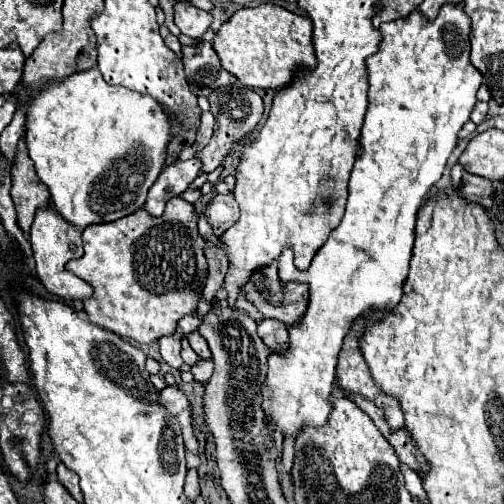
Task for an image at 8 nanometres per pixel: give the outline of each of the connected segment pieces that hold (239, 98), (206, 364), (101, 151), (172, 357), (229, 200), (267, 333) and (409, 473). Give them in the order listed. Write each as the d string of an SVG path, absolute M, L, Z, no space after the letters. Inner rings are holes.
M228 86L222 90L214 90L210 96L210 112L216 116L216 130L212 140L208 142L206 148L202 148L196 156L202 160L204 168L202 172L212 172L216 166L222 164L222 158L228 152L234 152L236 146L234 142L244 140L246 136L250 136L250 132L254 130L254 126L260 122L262 112L264 112L264 104L258 92L254 92L252 88L236 88L236 86Z
M198 360L196 366L192 368L194 380L198 380L198 382L208 382L210 376L212 376L212 370L214 370L212 360Z
M98 68L84 70L72 74L64 82L50 82L30 104L26 112L26 146L28 154L36 166L38 178L48 186L54 202L54 210L66 218L78 230L84 230L90 224L114 222L128 214L134 214L144 206L150 186L160 174L166 158L166 146L170 142L170 124L166 122L166 114L154 98L148 94L138 94L126 90L122 86L110 86L104 82ZM140 156L142 162L128 166L134 162L132 158ZM90 202L112 202L112 210L94 212Z
M176 330L172 336L164 336L160 338L160 354L164 358L164 362L174 368L176 372L180 372L180 366L182 366L182 358L180 358L180 338L182 338L182 332Z
M232 192L228 196L220 196L220 194L214 196L210 200L210 204L206 206L204 216L210 222L210 226L214 230L214 236L222 238L226 228L232 226L238 220L238 204L234 202Z
M262 320L258 324L258 336L264 340L264 344L270 350L284 350L286 342L288 342L286 324L282 324L278 320Z
M402 464L400 470L402 470L402 474L404 474L408 492L412 494L414 502L418 502L418 498L422 498L422 480L420 480L420 476L418 476L414 470L410 470L406 464Z

